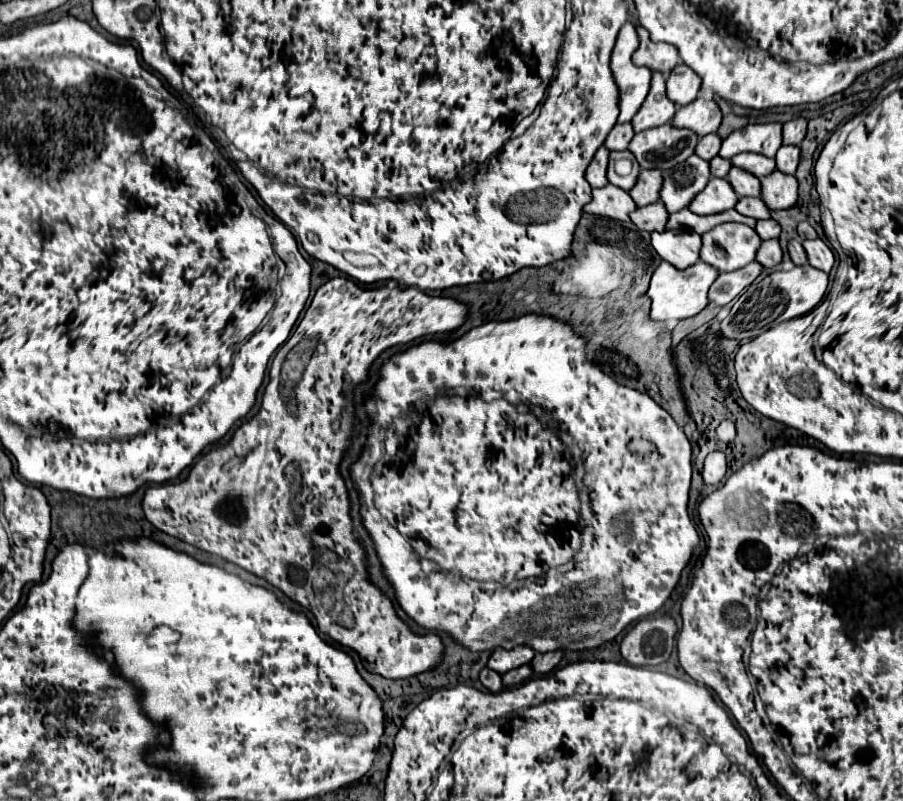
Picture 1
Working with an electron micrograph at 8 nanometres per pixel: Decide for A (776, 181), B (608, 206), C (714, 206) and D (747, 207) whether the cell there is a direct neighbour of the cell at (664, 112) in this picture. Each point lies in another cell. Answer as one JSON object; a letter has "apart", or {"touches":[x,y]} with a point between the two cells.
{"A":"apart","B":"apart","C":"apart","D":"apart"}

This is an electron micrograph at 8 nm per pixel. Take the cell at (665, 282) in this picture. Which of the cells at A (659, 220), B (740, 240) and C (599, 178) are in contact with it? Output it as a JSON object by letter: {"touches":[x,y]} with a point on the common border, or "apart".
{"A":"apart","B":{"touches":[709,265]},"C":"apart"}

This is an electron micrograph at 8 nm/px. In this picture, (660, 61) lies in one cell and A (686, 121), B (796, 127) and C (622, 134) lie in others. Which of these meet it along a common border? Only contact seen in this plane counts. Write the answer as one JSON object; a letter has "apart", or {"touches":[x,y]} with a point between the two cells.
{"A":"apart","B":"apart","C":"apart"}

